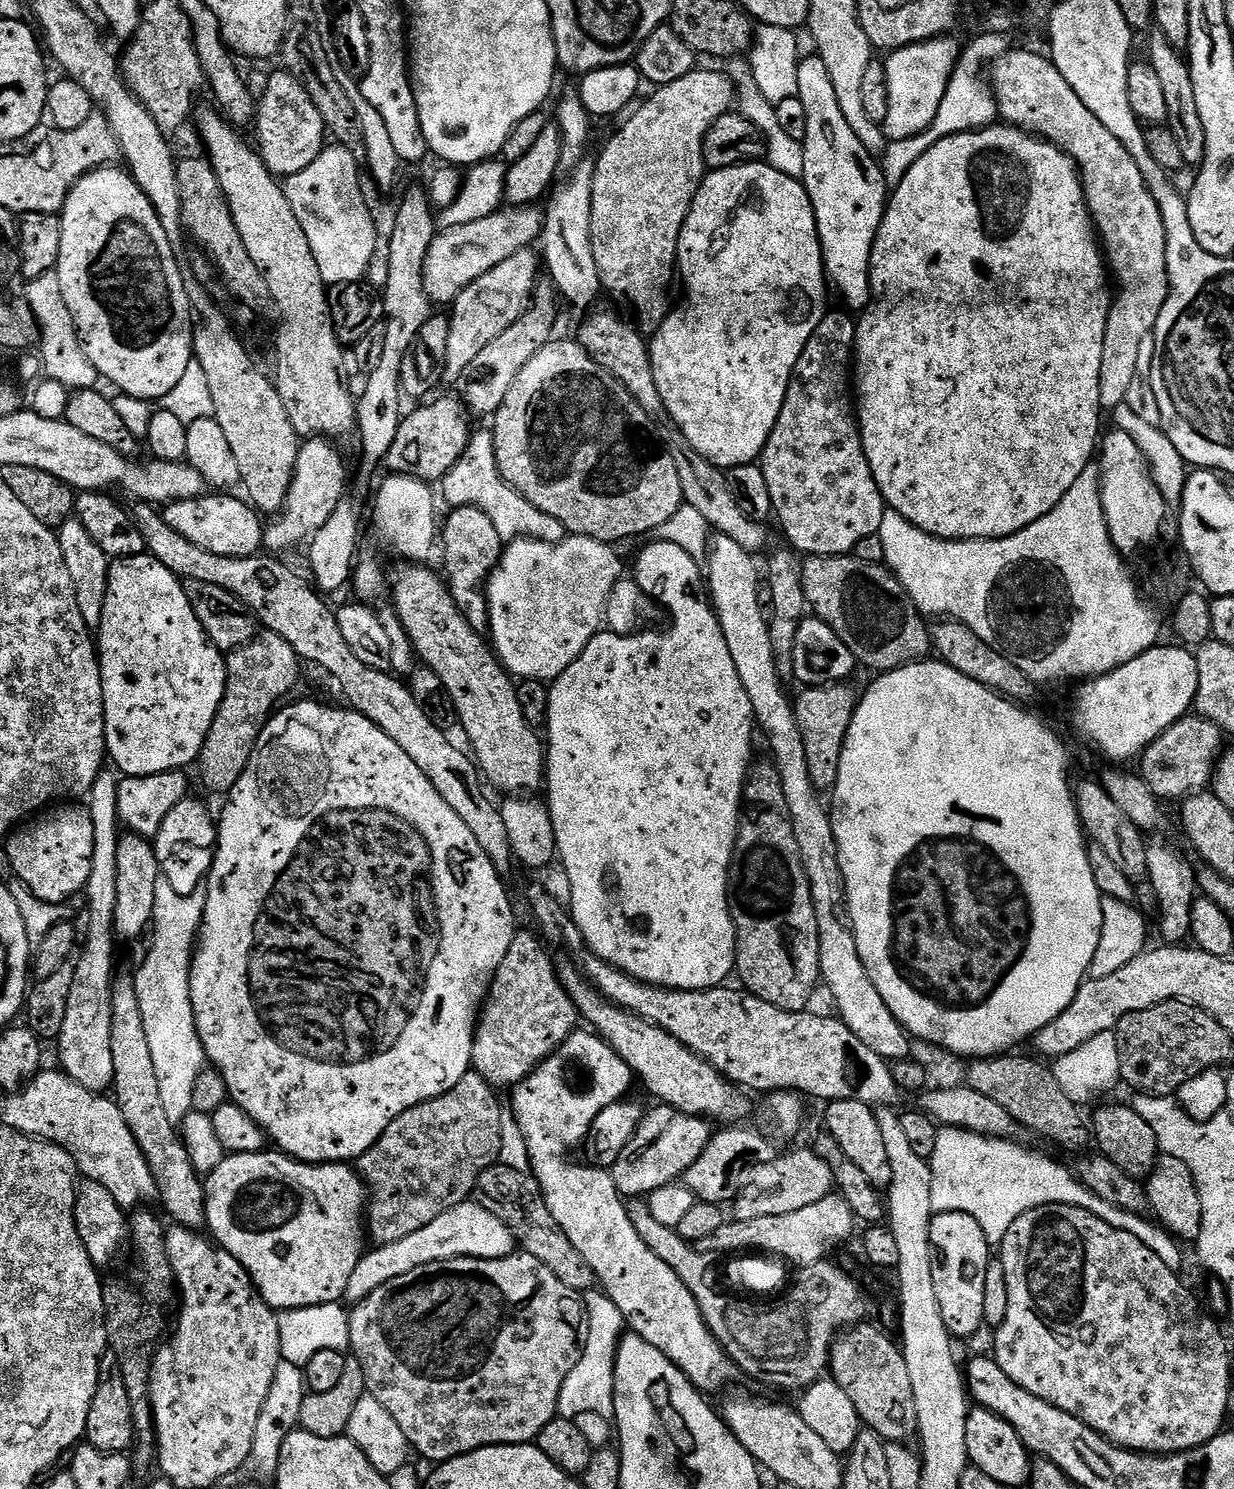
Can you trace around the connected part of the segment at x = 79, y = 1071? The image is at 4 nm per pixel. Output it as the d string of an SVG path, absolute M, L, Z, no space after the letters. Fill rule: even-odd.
M101 770L86 797L86 807L94 822L94 854L86 889L88 937L85 940L83 937L82 947L74 960L74 986L70 990L70 1002L66 1002L66 1023L58 1037L59 1067L64 1075L97 1094L111 1089L114 1078L114 1057L110 1051L110 1018L114 979L112 955L115 954L118 943L114 910L118 906L118 846L122 825L118 814L118 786L121 777L115 771L108 771Z

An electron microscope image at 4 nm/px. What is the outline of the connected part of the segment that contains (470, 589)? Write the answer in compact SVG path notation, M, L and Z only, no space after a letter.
M453 508L447 513L448 521L442 524L442 552L444 548L444 572L448 592L454 598L458 610L474 626L474 630L484 634L488 626L488 577L500 564L506 542L494 530L494 522L477 508Z

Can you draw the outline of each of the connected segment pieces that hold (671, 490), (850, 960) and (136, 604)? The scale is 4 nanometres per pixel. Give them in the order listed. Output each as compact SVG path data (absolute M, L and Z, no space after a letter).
M575 339L549 340L547 344L541 346L538 354L534 354L534 358L530 358L530 362L526 362L526 366L522 366L522 370L518 370L518 378L514 378L514 386L506 390L506 398L502 398L502 406L491 421L493 424L490 425L490 431L494 438L494 454L504 481L514 490L518 490L518 494L522 494L526 502L542 510L542 514L550 514L550 518L558 518L558 522L562 522L565 533L574 536L594 538L603 544L616 546L619 545L619 540L628 540L631 536L644 536L655 528L656 531L663 529L664 524L670 522L670 518L674 518L674 514L678 514L678 510L685 503L682 481L678 479L678 460L656 441L656 432L652 429L651 418L643 416L639 406L632 400L635 399L629 398L612 374L602 366L598 366L598 362L594 362L594 358L590 358L590 354Z
M713 535L706 553L706 587L710 593L710 603L716 609L716 617L722 626L722 634L726 638L726 646L730 646L730 658L734 658L734 666L738 666L738 678L742 678L742 686L746 686L746 694L750 694L752 715L755 723L768 735L768 744L772 747L771 759L774 761L778 774L782 778L782 794L786 798L786 806L790 810L790 818L794 826L794 838L798 838L798 854L802 854L802 862L806 870L806 878L810 882L810 894L814 898L814 914L818 914L818 954L820 955L820 979L823 987L832 991L832 1000L836 1003L839 1019L858 1038L858 1042L866 1042L874 1054L878 1054L889 1062L903 1060L909 1055L910 1037L904 1027L897 1022L894 1014L890 1014L890 1006L882 1002L882 994L878 994L878 986L870 982L870 974L866 974L866 966L862 966L862 958L858 958L858 942L854 938L848 919L848 895L844 889L842 866L838 858L838 846L832 829L832 817L829 809L820 801L821 793L810 782L810 770L806 766L806 746L802 746L802 734L796 721L796 710L793 701L788 700L784 693L785 681L780 675L774 646L770 646L769 617L766 608L760 605L762 596L762 572L756 569L753 553L747 552L734 539L724 535Z
M147 554L122 556L109 563L98 655L104 695L104 747L111 763L113 760L124 776L175 772L187 769L187 764L195 765L228 689L228 666L225 653L214 646L198 622L180 577L166 570L158 558Z

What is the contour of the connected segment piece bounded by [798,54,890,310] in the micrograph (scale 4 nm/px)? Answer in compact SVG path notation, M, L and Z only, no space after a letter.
M815 54L805 55L801 59L798 66L798 96L802 102L802 106L806 106L806 138L802 141L804 145L804 174L802 183L804 189L810 194L810 202L814 206L814 214L816 215L816 229L820 235L820 249L824 255L824 271L827 279L830 281L831 287L836 288L844 295L844 300L849 309L863 310L872 303L874 297L872 295L872 283L870 282L870 258L872 257L872 247L876 241L876 235L880 229L880 223L884 217L884 209L888 206L888 198L890 189L884 180L884 170L881 161L870 150L866 150L866 146L862 146L862 142L858 142L858 134L854 134L854 130L850 130L850 126L846 122L846 117L842 115L842 110L838 107L838 98L834 95L834 85L830 83L830 74L826 70L826 62L822 62L822 58Z

